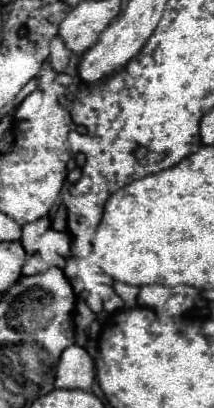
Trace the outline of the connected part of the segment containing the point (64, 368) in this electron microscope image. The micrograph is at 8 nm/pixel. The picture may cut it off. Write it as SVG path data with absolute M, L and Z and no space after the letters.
M71 345L63 351L57 365L55 387L57 389L83 389L87 391L93 385L95 367L93 359L79 345Z

